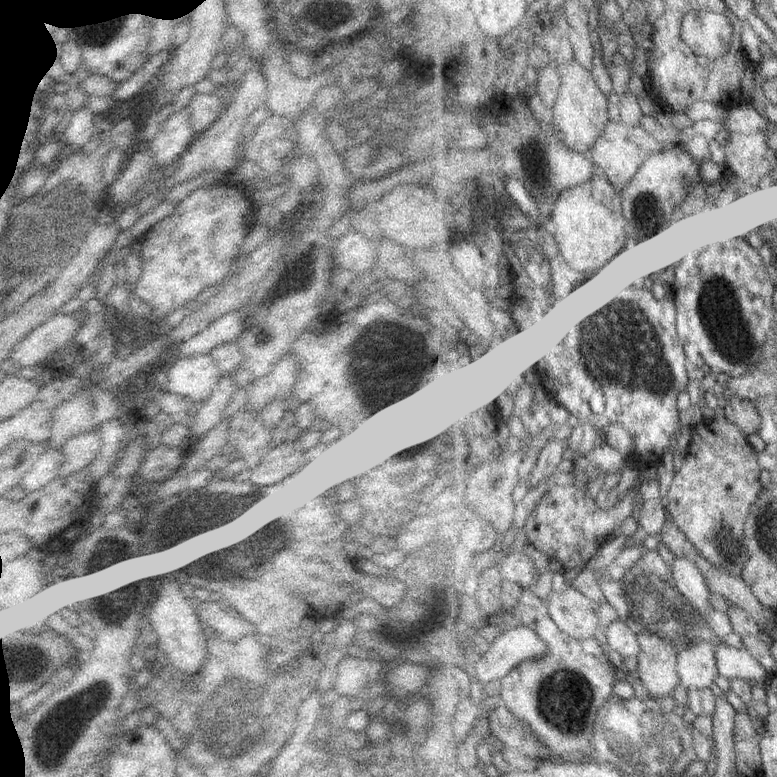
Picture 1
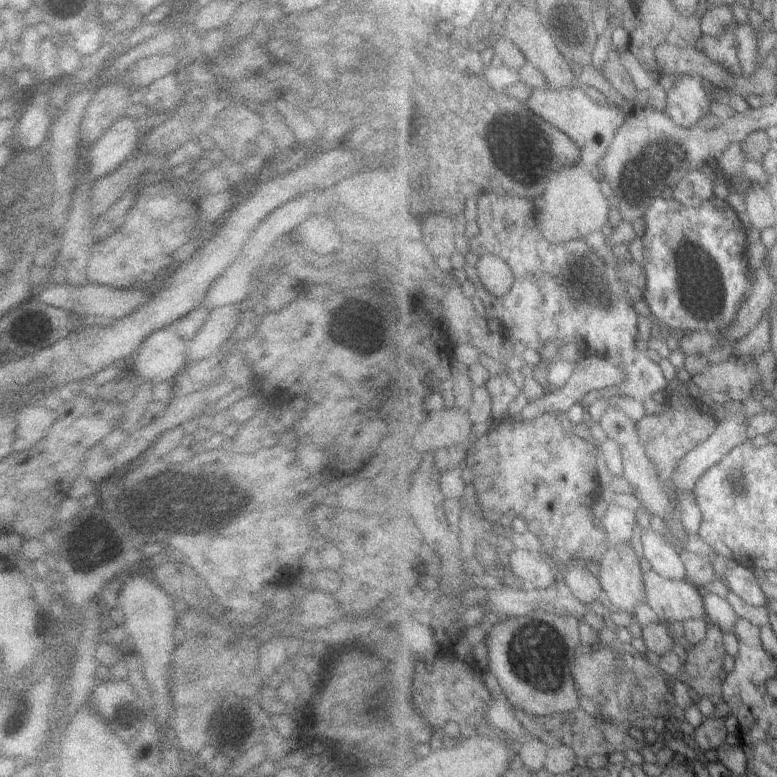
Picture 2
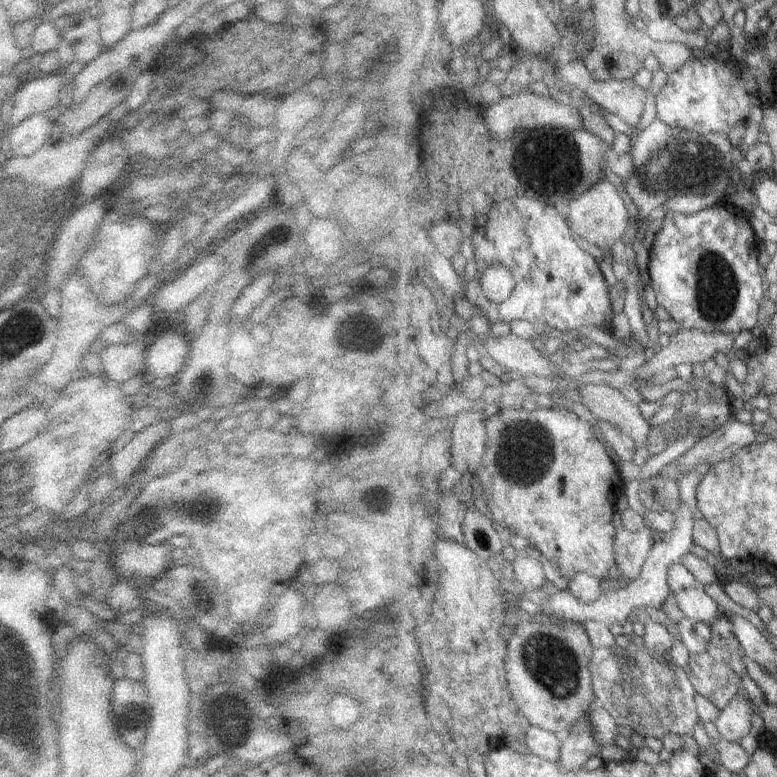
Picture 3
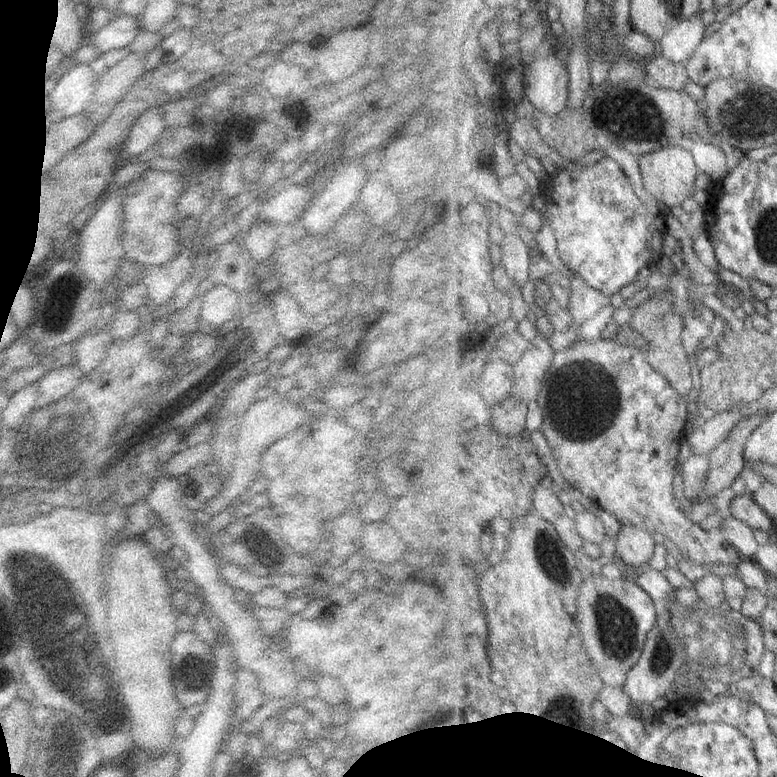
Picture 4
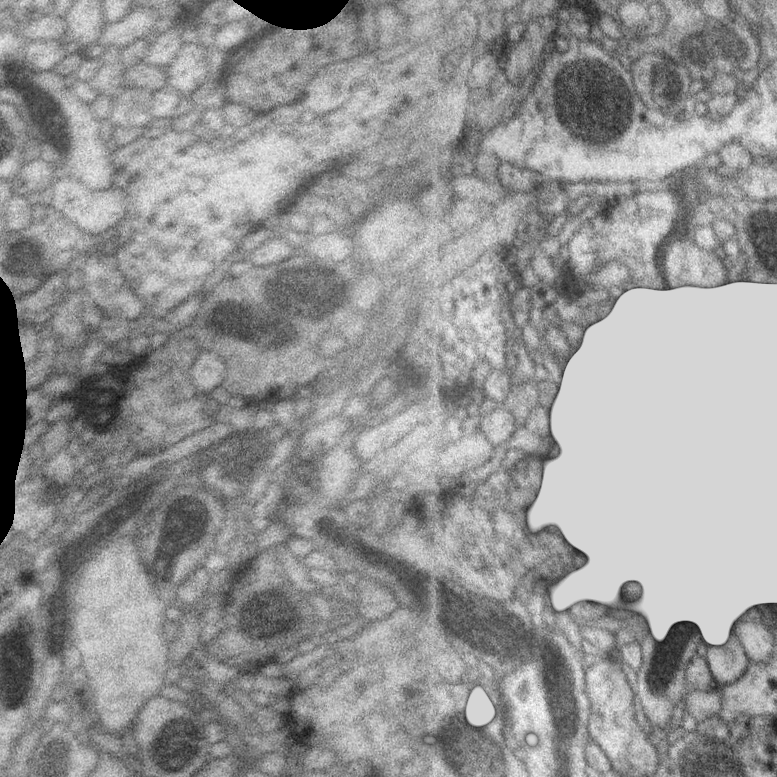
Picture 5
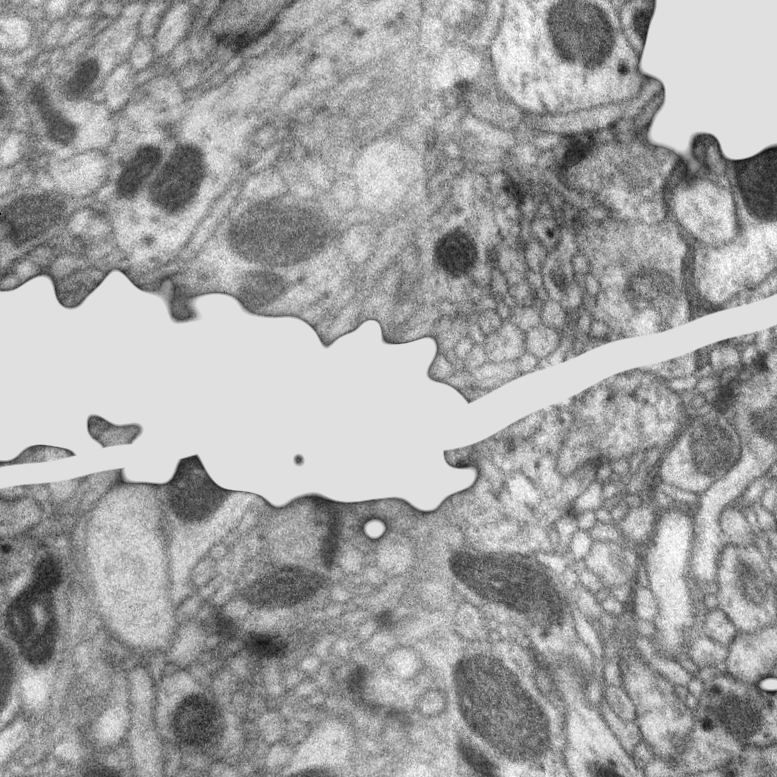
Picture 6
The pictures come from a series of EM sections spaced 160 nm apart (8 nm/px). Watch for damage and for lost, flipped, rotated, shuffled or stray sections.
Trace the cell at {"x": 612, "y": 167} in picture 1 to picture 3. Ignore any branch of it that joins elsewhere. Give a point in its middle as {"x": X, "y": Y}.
{"x": 526, "y": 111}

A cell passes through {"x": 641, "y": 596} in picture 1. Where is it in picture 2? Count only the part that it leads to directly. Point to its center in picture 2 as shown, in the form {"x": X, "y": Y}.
{"x": 619, "y": 523}

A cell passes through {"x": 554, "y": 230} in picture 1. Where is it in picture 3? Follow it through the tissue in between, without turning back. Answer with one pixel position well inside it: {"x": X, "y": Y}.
{"x": 600, "y": 217}

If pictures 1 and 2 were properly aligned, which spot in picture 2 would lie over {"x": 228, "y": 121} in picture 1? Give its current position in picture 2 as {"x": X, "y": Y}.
{"x": 193, "y": 104}

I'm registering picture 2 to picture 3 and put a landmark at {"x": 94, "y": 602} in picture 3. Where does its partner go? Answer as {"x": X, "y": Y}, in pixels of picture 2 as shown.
{"x": 94, "y": 602}

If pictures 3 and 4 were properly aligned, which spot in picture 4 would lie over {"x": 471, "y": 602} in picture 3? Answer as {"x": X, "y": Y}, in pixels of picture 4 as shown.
{"x": 523, "y": 551}

